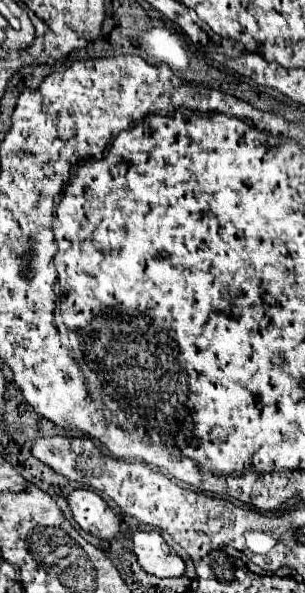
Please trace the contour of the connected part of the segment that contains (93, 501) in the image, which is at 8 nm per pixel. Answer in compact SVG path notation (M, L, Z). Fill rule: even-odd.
M75 489L67 495L67 505L71 509L73 519L81 529L99 537L99 539L115 539L119 533L119 519L107 507L107 503L89 489Z

